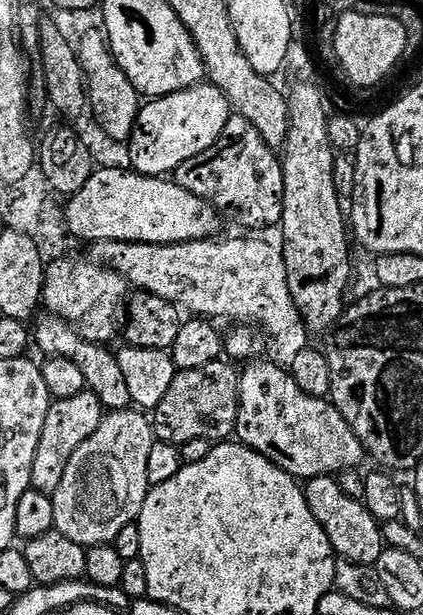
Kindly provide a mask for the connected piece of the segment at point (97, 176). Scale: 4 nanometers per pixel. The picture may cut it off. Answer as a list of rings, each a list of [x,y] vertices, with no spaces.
[[[123,166],[94,171],[84,179],[82,193],[70,201],[70,229],[78,233],[80,243],[110,240],[172,245],[208,241],[220,227],[221,216],[216,208],[171,178],[139,175]]]

